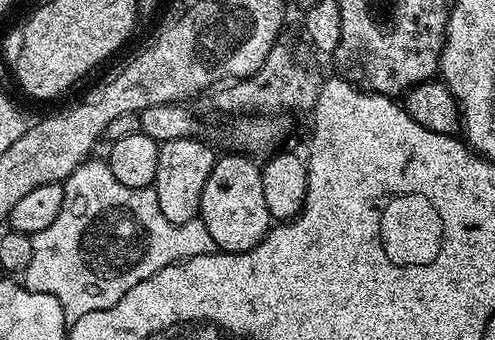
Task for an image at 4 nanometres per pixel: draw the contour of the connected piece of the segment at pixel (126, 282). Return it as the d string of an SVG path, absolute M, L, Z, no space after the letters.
M85 160L69 178L64 179L62 209L50 228L42 228L42 232L31 235L30 264L22 272L22 285L30 292L46 292L54 296L54 300L62 304L62 312L68 320L118 304L134 284L142 284L142 280L154 276L154 272L162 272L162 268L170 264L217 253L214 236L206 232L204 222L170 224L170 220L162 216L162 208L158 208L155 189L126 188L126 184L114 180L114 172L110 172L107 161L92 161Z

